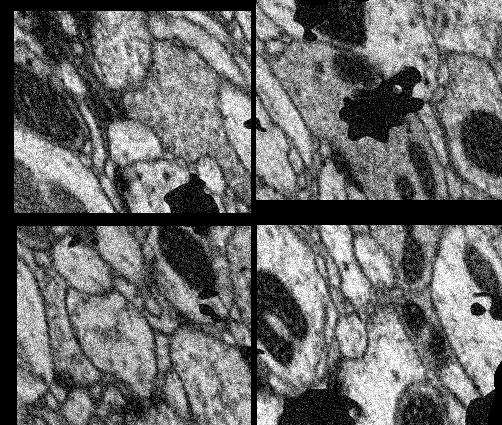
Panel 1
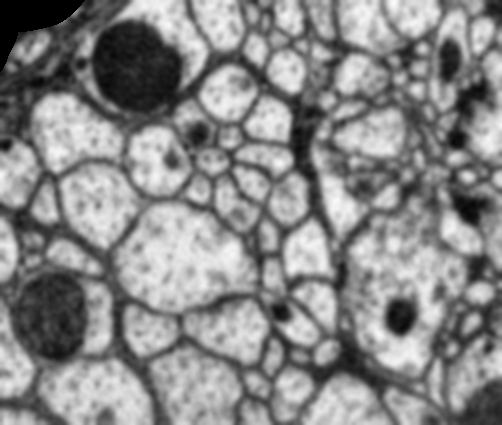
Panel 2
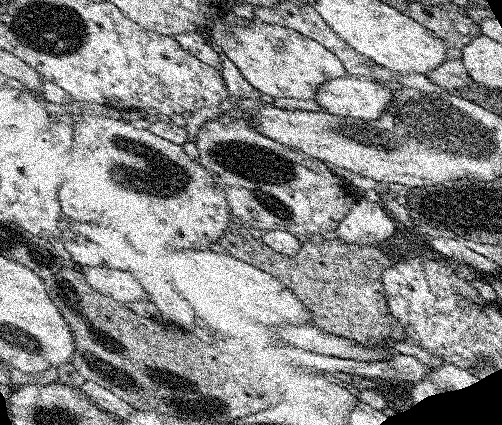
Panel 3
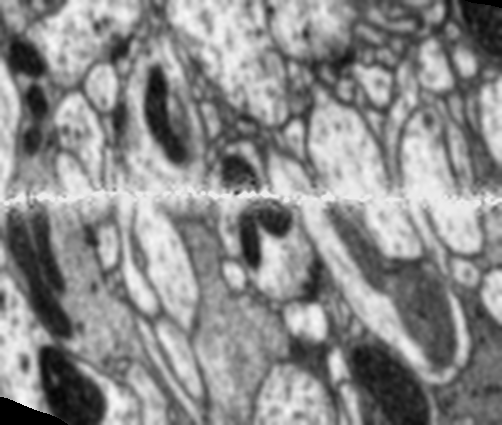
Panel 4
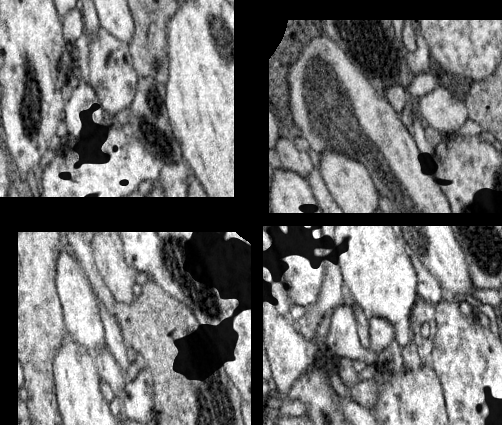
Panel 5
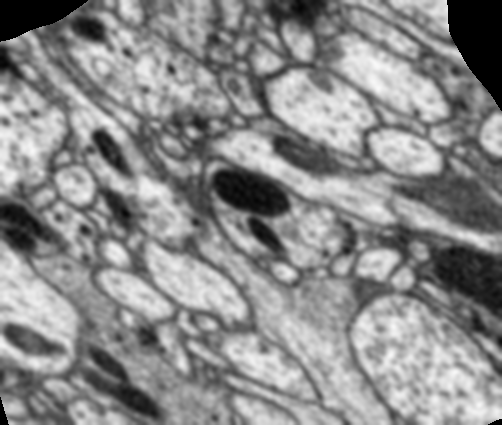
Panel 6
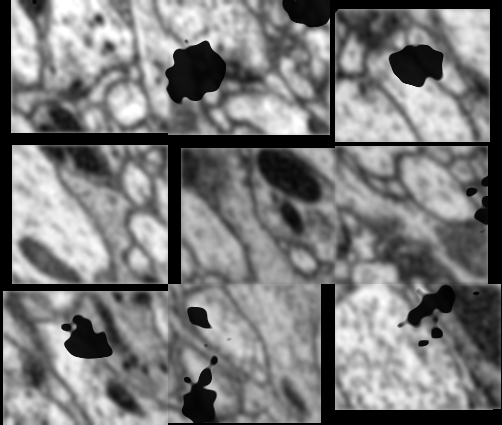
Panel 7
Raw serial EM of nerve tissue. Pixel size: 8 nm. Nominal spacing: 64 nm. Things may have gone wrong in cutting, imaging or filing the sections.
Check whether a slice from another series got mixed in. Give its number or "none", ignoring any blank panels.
2

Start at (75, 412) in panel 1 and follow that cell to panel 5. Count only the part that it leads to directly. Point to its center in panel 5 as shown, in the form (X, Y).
(343, 338)

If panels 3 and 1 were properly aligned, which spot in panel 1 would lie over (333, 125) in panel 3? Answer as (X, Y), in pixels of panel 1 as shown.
(106, 251)

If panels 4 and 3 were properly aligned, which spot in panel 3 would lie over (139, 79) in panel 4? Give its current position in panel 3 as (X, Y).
(83, 159)

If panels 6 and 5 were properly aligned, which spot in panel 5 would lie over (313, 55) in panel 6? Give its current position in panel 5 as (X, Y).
(347, 307)

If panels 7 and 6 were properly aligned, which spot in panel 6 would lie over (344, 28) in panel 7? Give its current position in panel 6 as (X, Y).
(278, 26)

